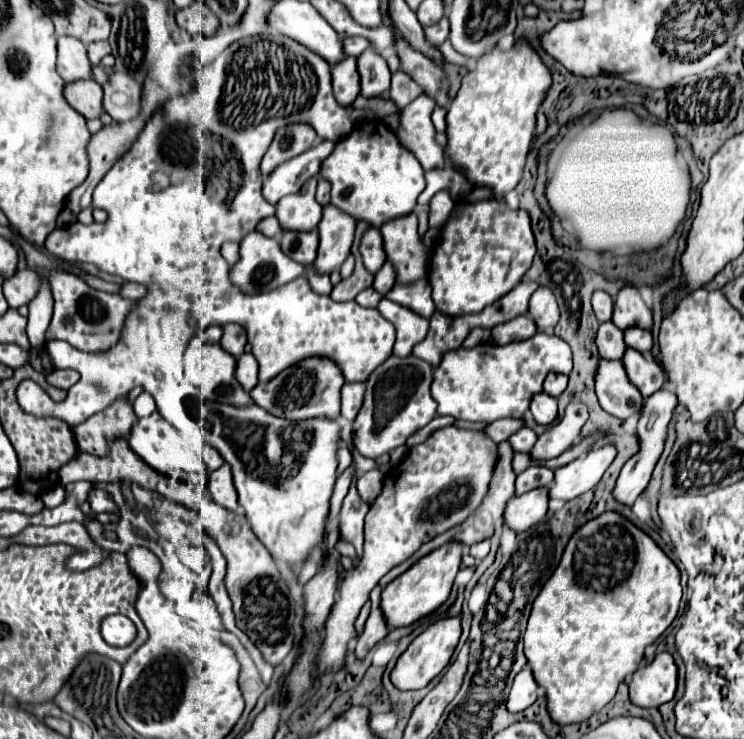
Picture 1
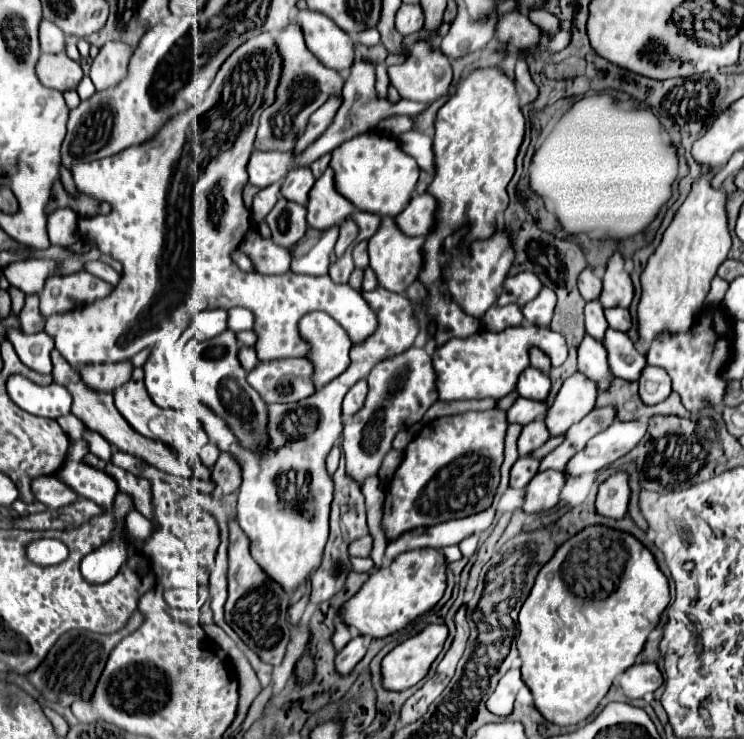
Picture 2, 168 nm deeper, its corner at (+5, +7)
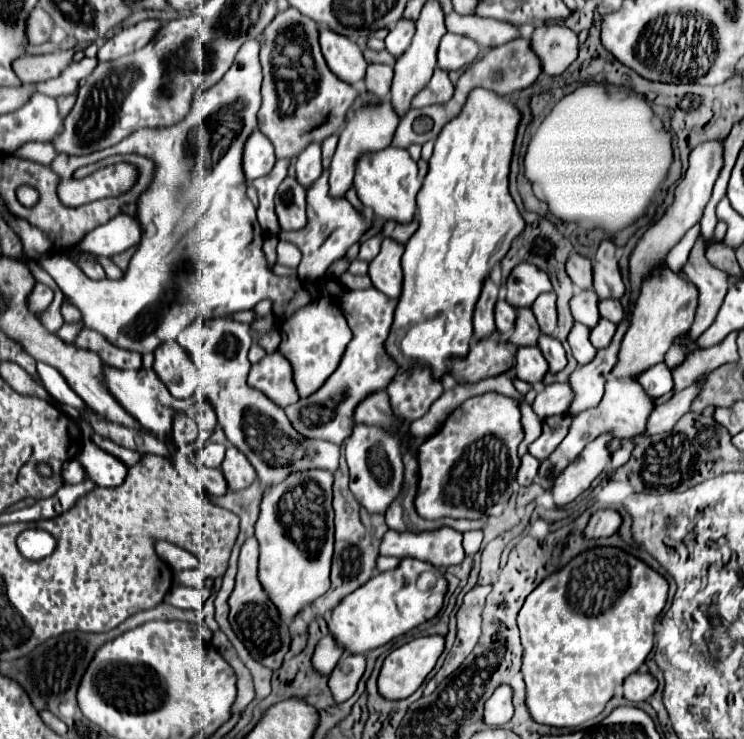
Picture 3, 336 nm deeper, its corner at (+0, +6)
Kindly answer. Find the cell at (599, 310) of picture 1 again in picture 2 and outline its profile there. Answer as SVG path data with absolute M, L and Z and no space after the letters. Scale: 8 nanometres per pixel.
M586 268L578 276L578 290L586 302L596 300L600 296L600 290L602 290L602 280L590 268Z

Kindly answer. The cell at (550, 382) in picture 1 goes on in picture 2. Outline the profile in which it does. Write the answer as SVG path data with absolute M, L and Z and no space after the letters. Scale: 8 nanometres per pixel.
M530 348L530 364L536 366L536 368L540 368L540 370L544 370L544 372L548 372L550 358L540 348Z

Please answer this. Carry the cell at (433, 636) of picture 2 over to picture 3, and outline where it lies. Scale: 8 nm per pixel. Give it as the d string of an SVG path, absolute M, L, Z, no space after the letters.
M427 635L427 637L417 637L401 647L397 647L395 651L391 651L381 667L379 673L379 693L385 699L403 699L409 697L411 693L415 693L419 689L419 685L425 681L425 677L433 671L437 659L441 657L445 649L445 637L443 635Z

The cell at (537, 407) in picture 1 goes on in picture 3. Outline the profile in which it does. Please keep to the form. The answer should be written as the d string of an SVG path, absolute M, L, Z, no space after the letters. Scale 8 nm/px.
M519 347L517 355L515 355L515 371L521 381L539 385L539 383L543 383L547 371L549 371L549 365L547 365L543 353L539 351L539 347Z

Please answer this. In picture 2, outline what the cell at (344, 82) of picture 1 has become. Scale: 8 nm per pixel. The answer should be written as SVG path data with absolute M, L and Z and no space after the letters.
M330 98L322 108L318 108L312 116L310 116L310 122L308 122L308 126L306 126L306 130L304 130L304 134L298 138L298 142L296 142L296 146L294 146L294 154L300 154L300 152L304 152L328 126L330 126L330 122L332 122L332 118L334 118L334 114L336 114L336 110L340 108L340 98Z

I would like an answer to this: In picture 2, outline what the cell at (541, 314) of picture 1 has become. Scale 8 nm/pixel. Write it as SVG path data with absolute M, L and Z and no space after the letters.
M542 288L540 294L522 308L522 314L528 322L536 326L550 326L554 306L556 306L556 294L552 294L550 288Z

